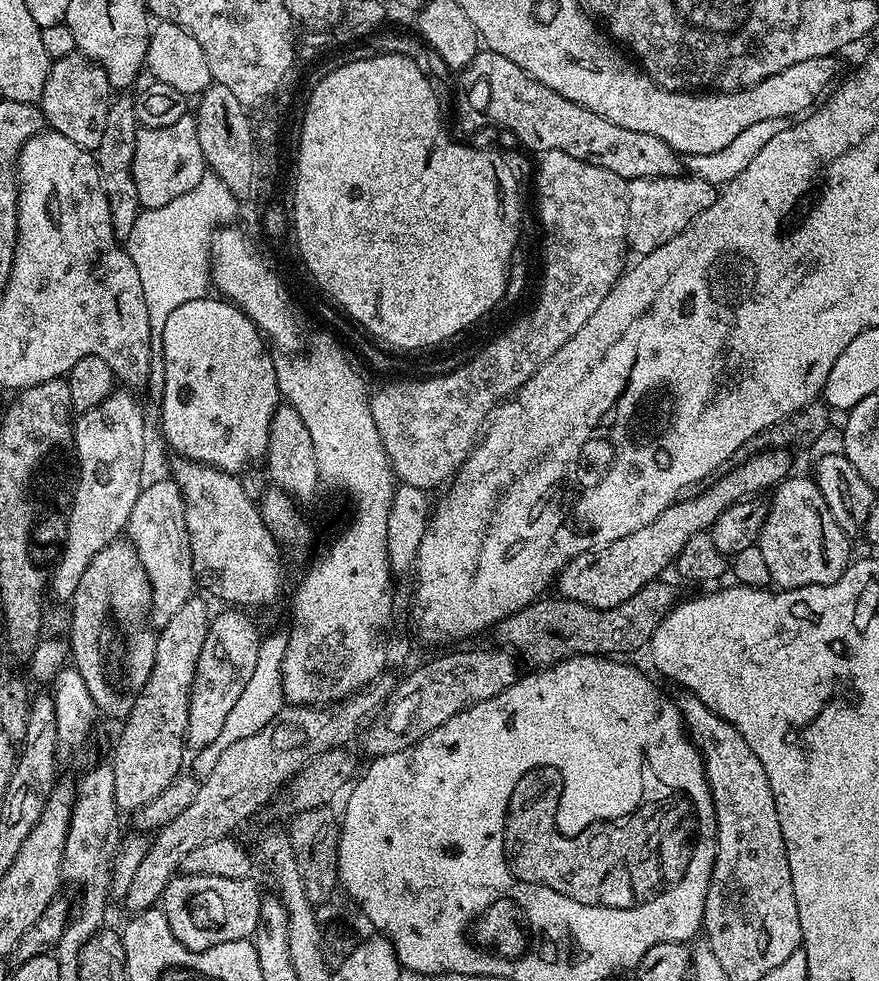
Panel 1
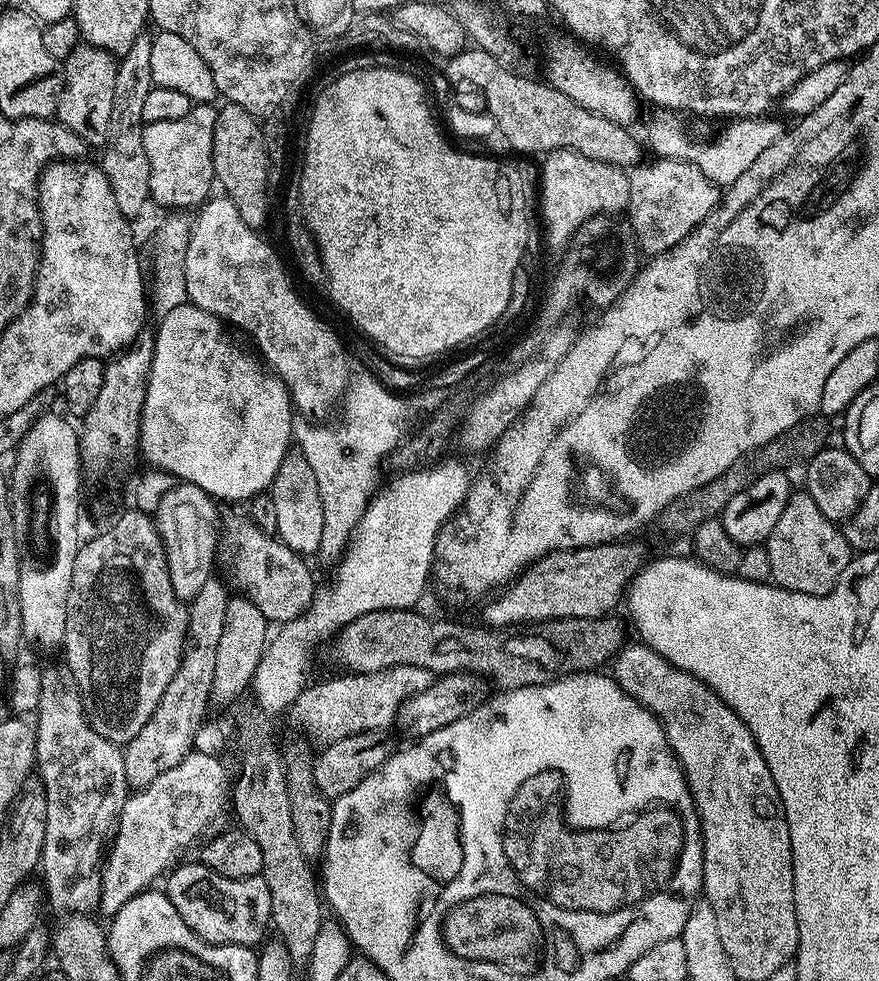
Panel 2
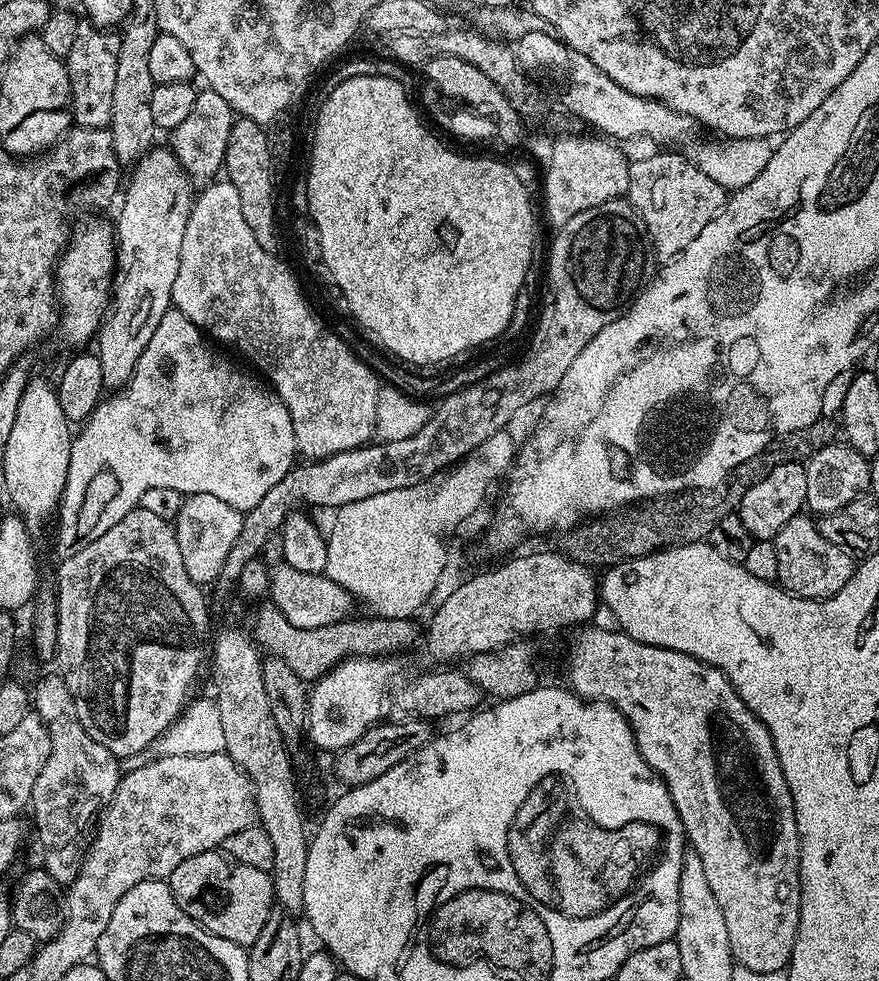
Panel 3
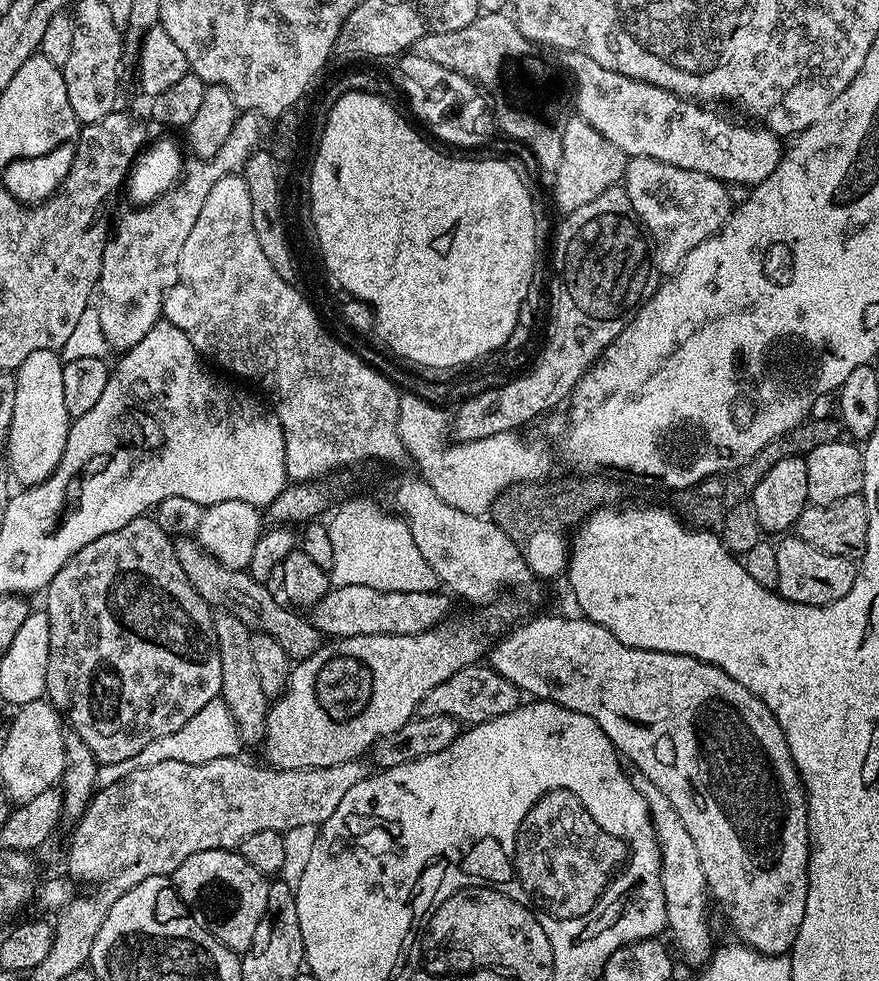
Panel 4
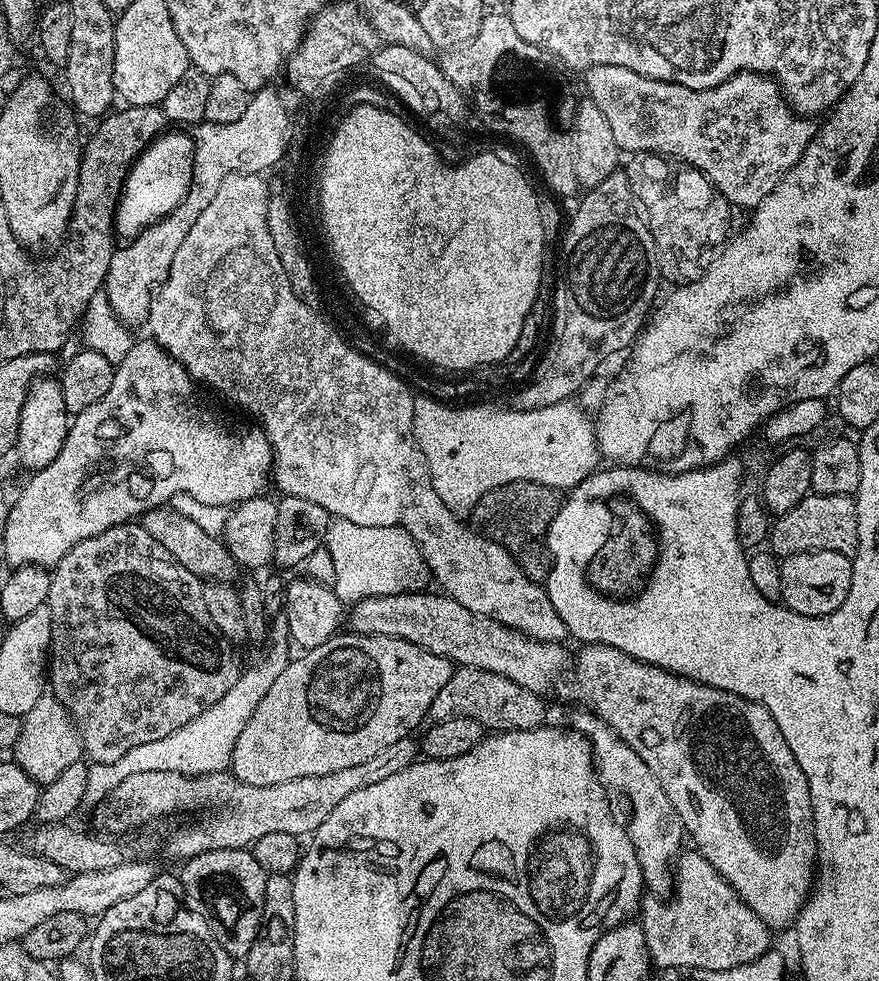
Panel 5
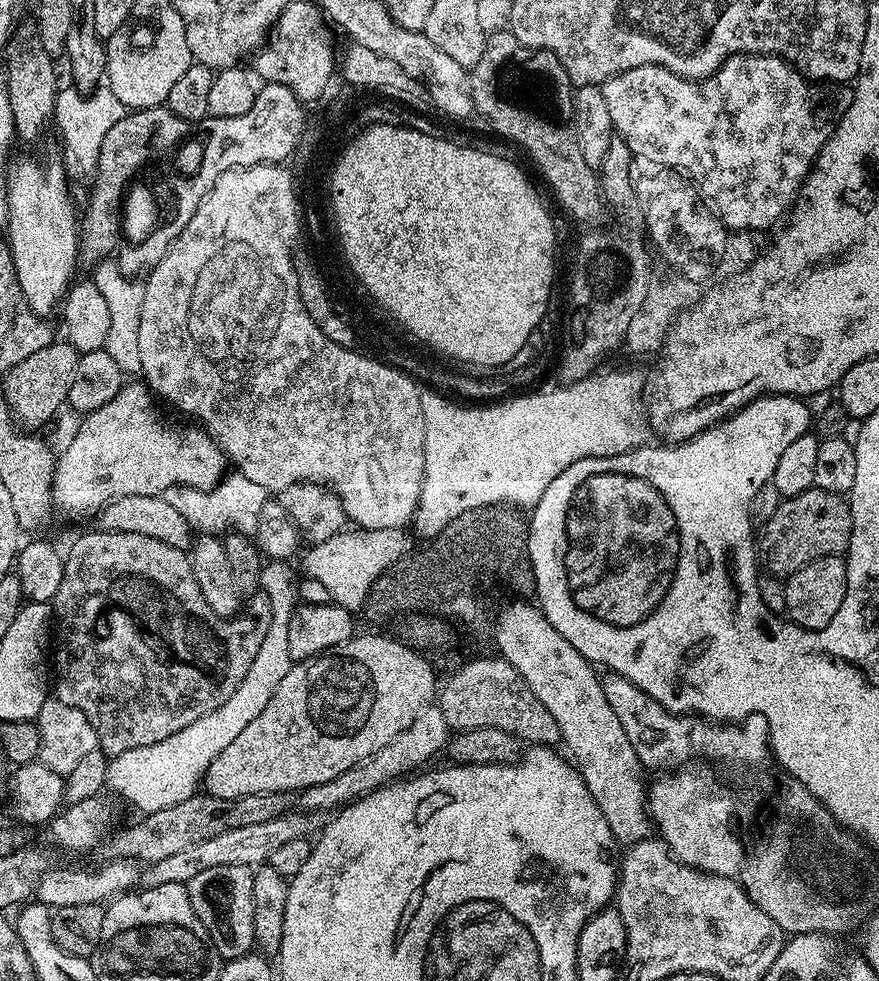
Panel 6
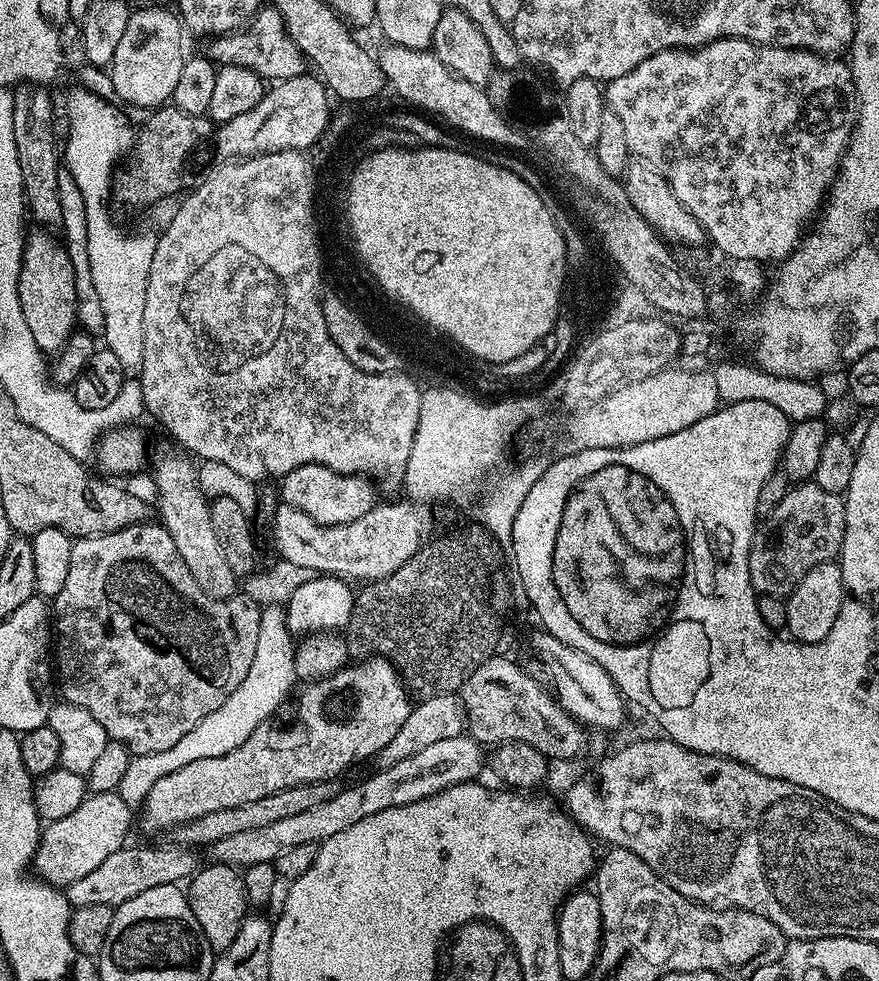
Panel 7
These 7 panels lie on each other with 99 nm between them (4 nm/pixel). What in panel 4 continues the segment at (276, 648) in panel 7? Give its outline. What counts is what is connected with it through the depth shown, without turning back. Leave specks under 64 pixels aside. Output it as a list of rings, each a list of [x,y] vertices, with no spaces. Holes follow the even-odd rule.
[[[217,698],[206,702],[186,726],[181,726],[179,730],[174,730],[174,734],[166,734],[166,738],[154,738],[146,750],[138,750],[134,758],[126,758],[126,762],[114,762],[113,764],[102,764],[96,769],[96,782],[100,788],[110,786],[118,782],[130,770],[141,768],[142,766],[154,766],[154,762],[190,762],[191,764],[201,764],[202,762],[214,762],[214,758],[226,758],[227,756],[240,756],[242,750],[240,731],[232,717],[232,711],[226,706],[223,698]]]

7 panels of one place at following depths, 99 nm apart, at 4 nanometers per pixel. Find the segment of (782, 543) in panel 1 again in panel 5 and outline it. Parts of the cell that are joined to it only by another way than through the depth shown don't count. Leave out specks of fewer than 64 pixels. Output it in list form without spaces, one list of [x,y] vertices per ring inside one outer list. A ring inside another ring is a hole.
[[[834,550],[806,551],[783,557],[780,560],[782,570],[780,600],[784,607],[807,616],[825,616],[838,610],[838,606],[846,602],[846,594],[850,594],[852,562],[853,557],[849,553]]]

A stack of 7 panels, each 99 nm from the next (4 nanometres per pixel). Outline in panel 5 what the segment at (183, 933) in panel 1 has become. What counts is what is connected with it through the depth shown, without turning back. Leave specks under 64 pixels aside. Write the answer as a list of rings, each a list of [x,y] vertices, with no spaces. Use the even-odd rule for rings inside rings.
[[[248,848],[210,850],[183,861],[184,869],[178,872],[178,888],[183,903],[214,934],[218,946],[233,958],[247,957],[254,946],[262,918],[262,902],[266,894],[269,873],[258,866]]]

